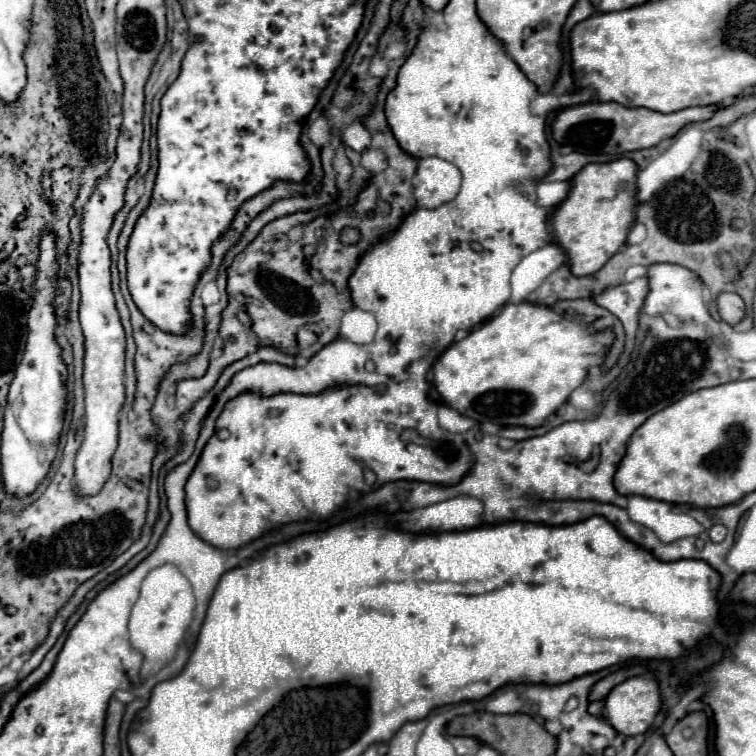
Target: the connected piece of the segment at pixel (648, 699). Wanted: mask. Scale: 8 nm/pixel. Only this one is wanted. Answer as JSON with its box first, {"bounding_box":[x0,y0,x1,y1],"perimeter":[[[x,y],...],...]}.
{"bounding_box":[605,678,661,736],"perimeter":[[[629,678],[615,686],[605,700],[605,718],[623,736],[645,734],[661,706],[657,680]]]}

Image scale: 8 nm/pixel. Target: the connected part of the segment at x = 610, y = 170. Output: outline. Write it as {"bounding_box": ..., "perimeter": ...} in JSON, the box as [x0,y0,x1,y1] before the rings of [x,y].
{"bounding_box":[551,158,637,276],"perimeter":[[[619,158],[605,164],[587,164],[573,180],[571,192],[557,206],[551,216],[557,242],[565,248],[569,256],[571,272],[575,276],[595,274],[613,254],[617,254],[635,224],[635,206],[637,206],[637,164],[629,158]]]}

